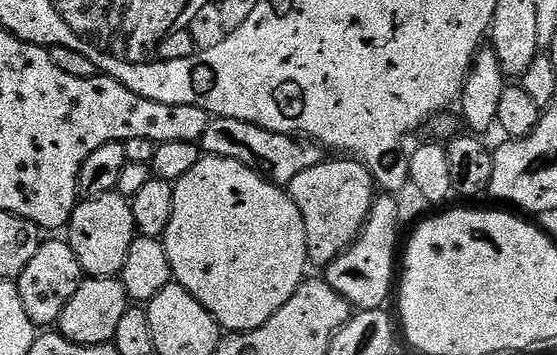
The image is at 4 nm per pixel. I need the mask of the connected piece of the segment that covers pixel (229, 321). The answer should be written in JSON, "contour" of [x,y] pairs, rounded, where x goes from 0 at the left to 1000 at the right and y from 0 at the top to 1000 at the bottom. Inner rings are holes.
{"contour":[[[361,437],[355,468],[348,468],[348,479],[339,479],[325,507],[314,510],[312,606],[305,614],[305,637],[298,637],[291,673],[298,727],[305,727],[311,792],[341,817],[341,828],[348,828],[348,839],[355,839],[355,851],[370,862],[373,882],[386,896],[404,938],[456,930],[470,918],[470,907],[485,907],[485,896],[492,896],[492,885],[499,885],[499,873],[506,873],[506,862],[513,862],[513,851],[521,851],[524,831],[537,817],[549,786],[546,763],[557,755],[549,693],[549,637],[542,625],[542,603],[531,572],[504,521],[474,504],[465,485],[456,482],[454,473],[443,473],[434,456],[420,456],[420,445]]]}

